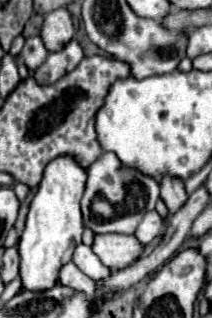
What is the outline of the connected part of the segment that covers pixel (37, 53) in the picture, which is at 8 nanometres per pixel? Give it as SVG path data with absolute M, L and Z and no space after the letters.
M36 35L36 37L28 37L26 39L26 45L24 45L24 49L22 49L20 55L22 55L26 67L34 71L34 69L38 69L46 61L48 49L44 47L44 41Z

